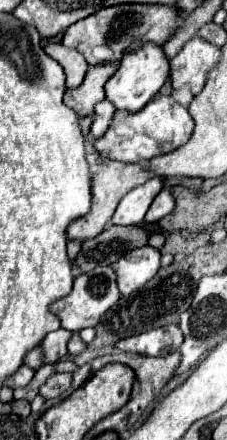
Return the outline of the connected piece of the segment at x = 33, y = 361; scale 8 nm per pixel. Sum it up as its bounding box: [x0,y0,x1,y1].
[25,346,45,370]

